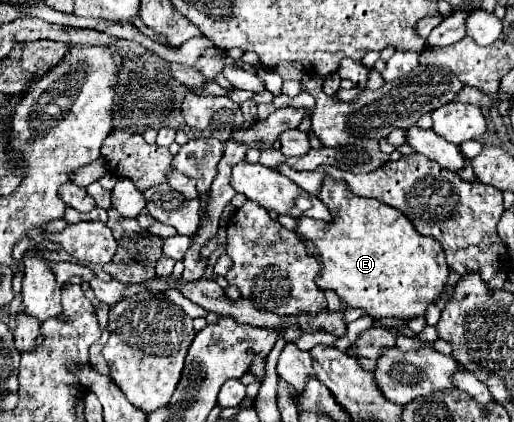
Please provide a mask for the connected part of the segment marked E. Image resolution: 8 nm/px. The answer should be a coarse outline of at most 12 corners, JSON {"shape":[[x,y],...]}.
{"shape":[[323,178],[331,222],[297,218],[317,286],[371,318],[441,296],[441,244]]}

